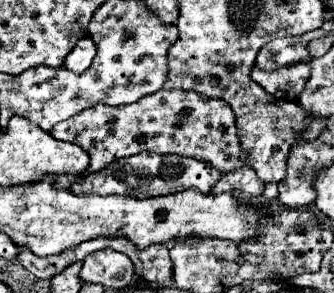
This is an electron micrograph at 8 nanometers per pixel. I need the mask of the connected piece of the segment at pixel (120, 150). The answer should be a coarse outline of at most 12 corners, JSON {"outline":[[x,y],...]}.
{"outline":[[177,88],[55,124],[89,174],[143,150],[245,166],[231,106]]}

